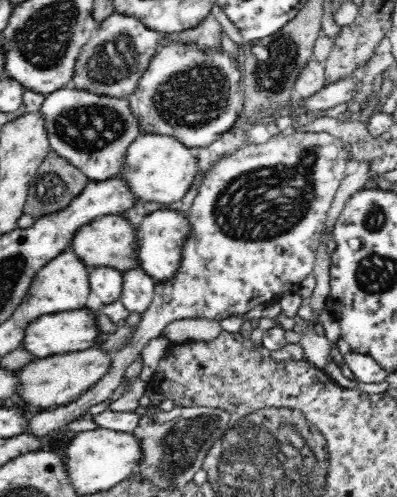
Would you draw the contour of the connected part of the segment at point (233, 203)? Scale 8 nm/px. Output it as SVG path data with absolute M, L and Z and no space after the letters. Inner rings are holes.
M298 131L287 135L279 132L266 142L247 145L231 157L221 159L209 175L203 175L202 183L197 188L197 197L193 201L193 209L186 213L191 222L191 235L185 243L183 263L175 278L156 284L151 306L143 313L131 345L125 345L113 353L111 371L77 400L30 416L27 432L46 436L79 419L91 405L106 401L121 384L126 368L139 357L143 347L171 321L197 318L221 321L231 316L242 316L258 305L278 302L280 297L289 292L297 292L301 281L313 271L318 237L324 228L326 213L336 189L345 178L347 163L348 153L338 137L325 132Z

